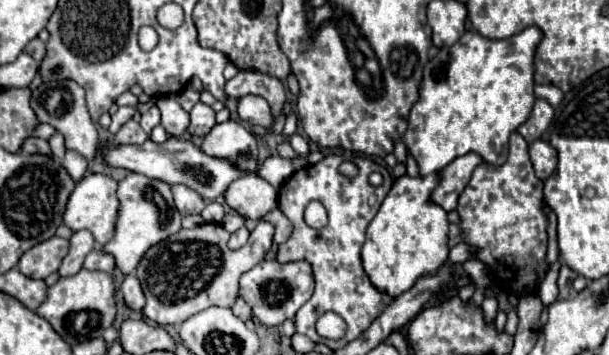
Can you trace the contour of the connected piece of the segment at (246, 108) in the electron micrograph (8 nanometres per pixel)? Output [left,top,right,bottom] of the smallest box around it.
[237,95,273,127]

